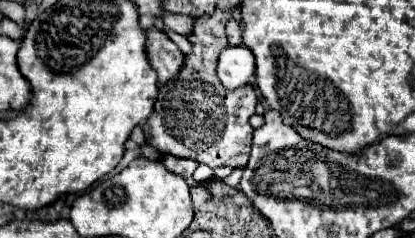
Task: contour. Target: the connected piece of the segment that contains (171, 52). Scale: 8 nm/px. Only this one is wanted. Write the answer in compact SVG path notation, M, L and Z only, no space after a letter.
M156 28L146 30L146 56L150 66L156 70L160 82L170 80L182 68L180 48Z

